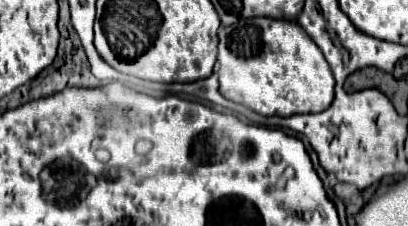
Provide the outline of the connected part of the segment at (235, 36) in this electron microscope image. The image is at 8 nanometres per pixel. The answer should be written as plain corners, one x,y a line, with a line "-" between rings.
258,16
222,26
218,38
220,94
224,98
244,104
262,116
324,112
332,104
336,84
332,70
298,22

